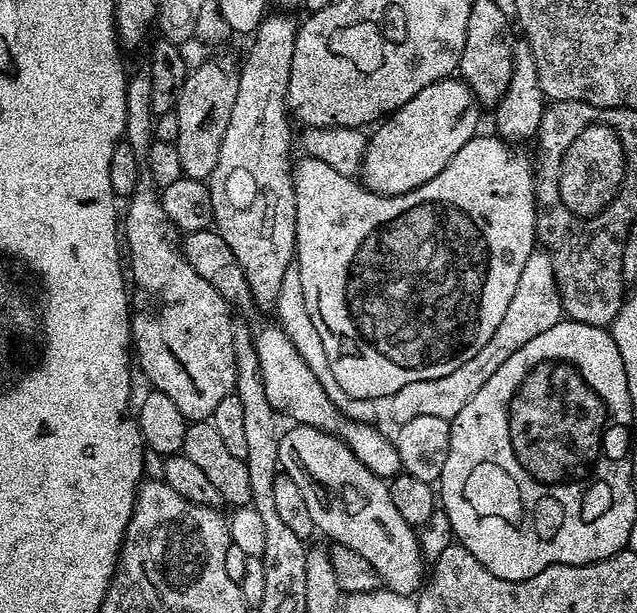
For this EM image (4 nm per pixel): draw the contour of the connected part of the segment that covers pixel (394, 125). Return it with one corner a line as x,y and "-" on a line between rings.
458,77
443,78
439,82
429,84
429,88
421,88
421,92
417,92
417,96
413,96
413,100
409,100
402,106
400,110
395,110
386,118
382,119
374,127
375,135
372,133
367,140
367,150
364,152
363,163
361,167
361,181
368,190
375,194
404,194
413,188
417,188
421,184
431,182
433,176
437,176
437,172
441,172
441,168
445,168
445,164
449,164
449,160
453,160
453,156
457,156
457,152
461,152
461,148
465,148
465,144
469,139
476,137
479,126
479,110
481,111
481,103
475,98
474,92
467,87
467,83
460,80

